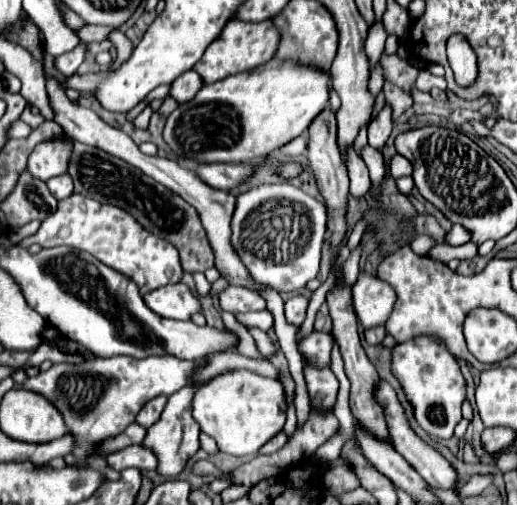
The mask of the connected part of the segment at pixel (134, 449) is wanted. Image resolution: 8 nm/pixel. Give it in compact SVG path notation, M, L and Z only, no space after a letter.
M130 445L128 449L122 449L122 451L108 455L106 463L108 463L108 467L112 467L116 471L122 471L122 469L128 469L128 467L138 467L138 469L144 469L144 472L142 472L142 475L144 475L148 471L154 471L158 461L156 461L156 457L150 449L140 447L140 445Z

